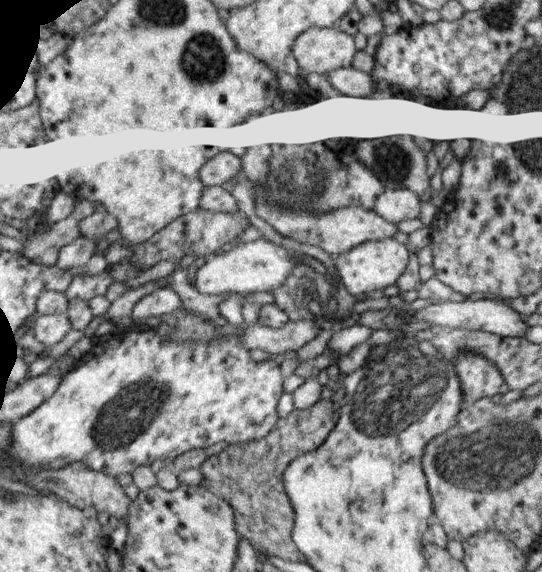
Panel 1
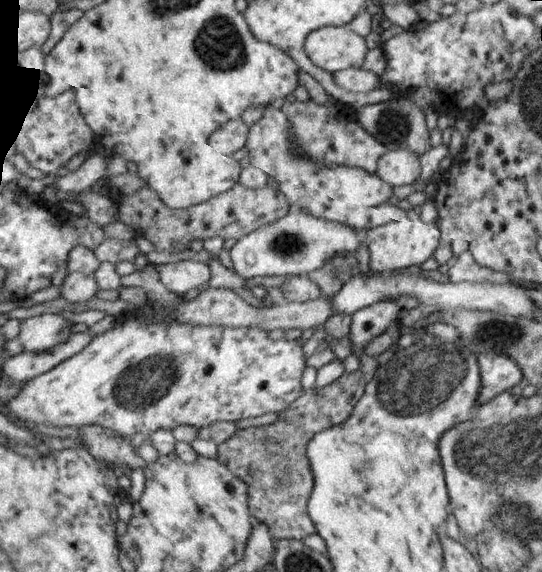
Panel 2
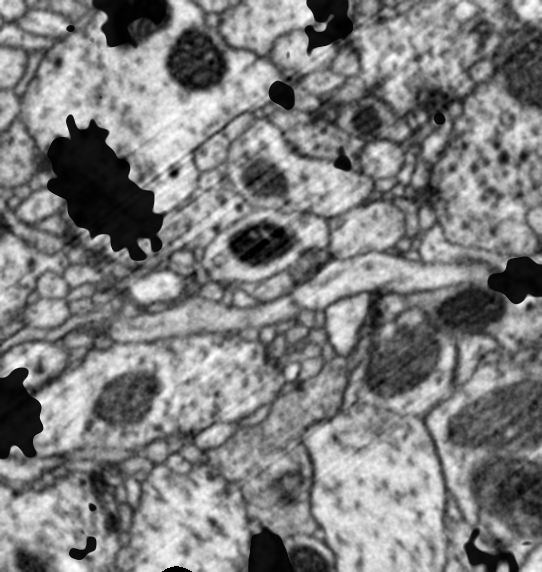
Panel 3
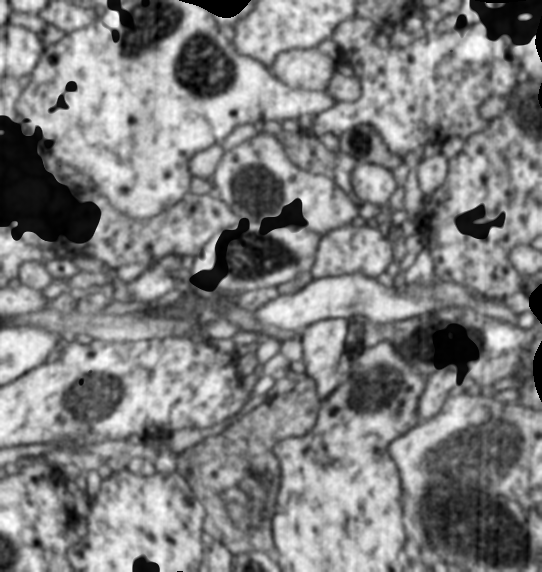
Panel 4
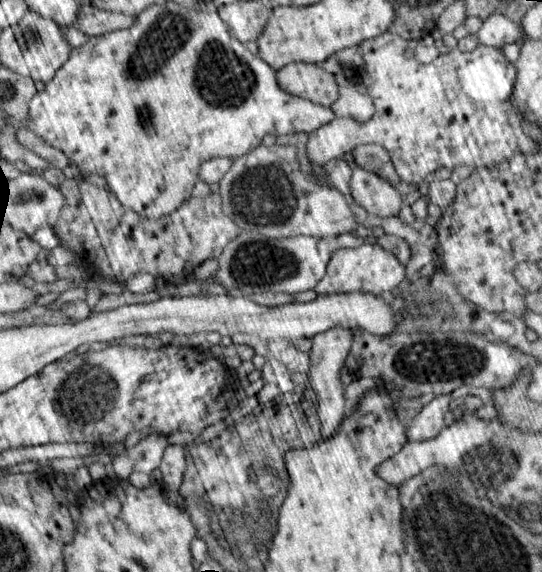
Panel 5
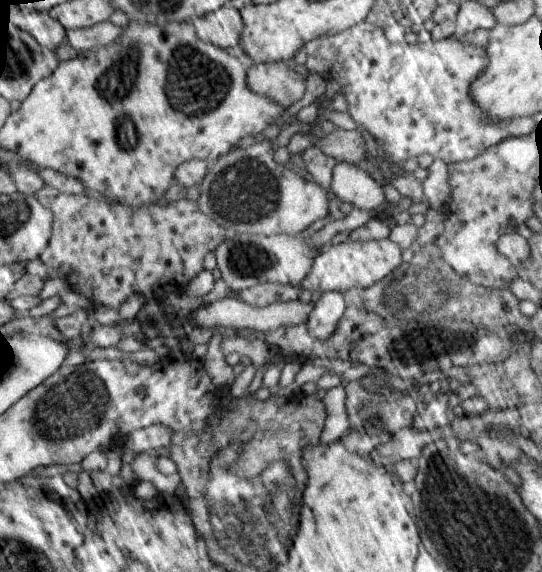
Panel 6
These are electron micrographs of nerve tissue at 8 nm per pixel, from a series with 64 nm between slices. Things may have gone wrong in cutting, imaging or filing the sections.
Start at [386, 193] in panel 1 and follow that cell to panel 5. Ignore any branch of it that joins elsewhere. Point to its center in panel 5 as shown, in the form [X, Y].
[377, 197]

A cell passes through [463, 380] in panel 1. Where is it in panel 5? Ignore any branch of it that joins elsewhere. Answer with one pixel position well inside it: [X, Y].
[429, 422]

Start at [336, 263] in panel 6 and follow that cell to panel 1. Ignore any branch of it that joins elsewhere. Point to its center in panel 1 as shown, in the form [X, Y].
[370, 267]

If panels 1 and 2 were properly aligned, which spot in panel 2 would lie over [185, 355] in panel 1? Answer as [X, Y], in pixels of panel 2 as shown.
[214, 331]

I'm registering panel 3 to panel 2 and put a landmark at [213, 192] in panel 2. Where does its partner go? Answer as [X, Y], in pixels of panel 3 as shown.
[176, 200]

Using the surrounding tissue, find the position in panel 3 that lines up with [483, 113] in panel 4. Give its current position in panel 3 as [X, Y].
[478, 78]

